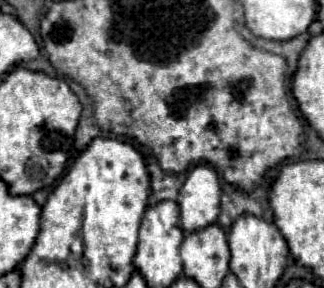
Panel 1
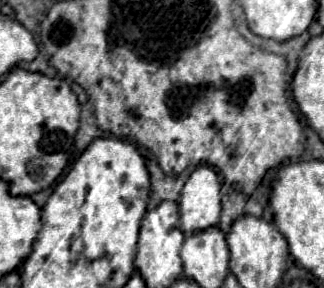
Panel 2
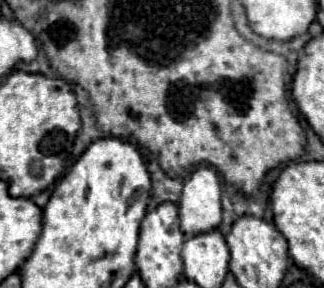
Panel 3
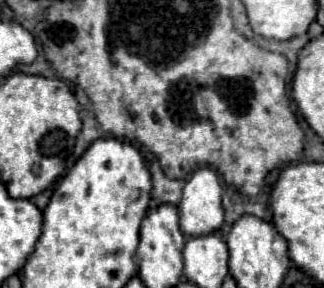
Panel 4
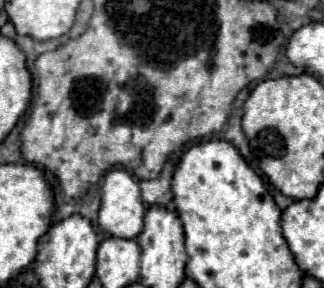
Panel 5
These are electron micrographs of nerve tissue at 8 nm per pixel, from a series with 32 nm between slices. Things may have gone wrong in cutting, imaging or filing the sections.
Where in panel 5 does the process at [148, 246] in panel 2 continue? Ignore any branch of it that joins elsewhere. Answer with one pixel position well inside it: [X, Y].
[163, 258]

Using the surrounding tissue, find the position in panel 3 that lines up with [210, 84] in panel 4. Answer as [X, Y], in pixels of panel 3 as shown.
[210, 84]

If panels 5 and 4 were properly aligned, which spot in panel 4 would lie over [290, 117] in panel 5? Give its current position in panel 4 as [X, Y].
[33, 117]

